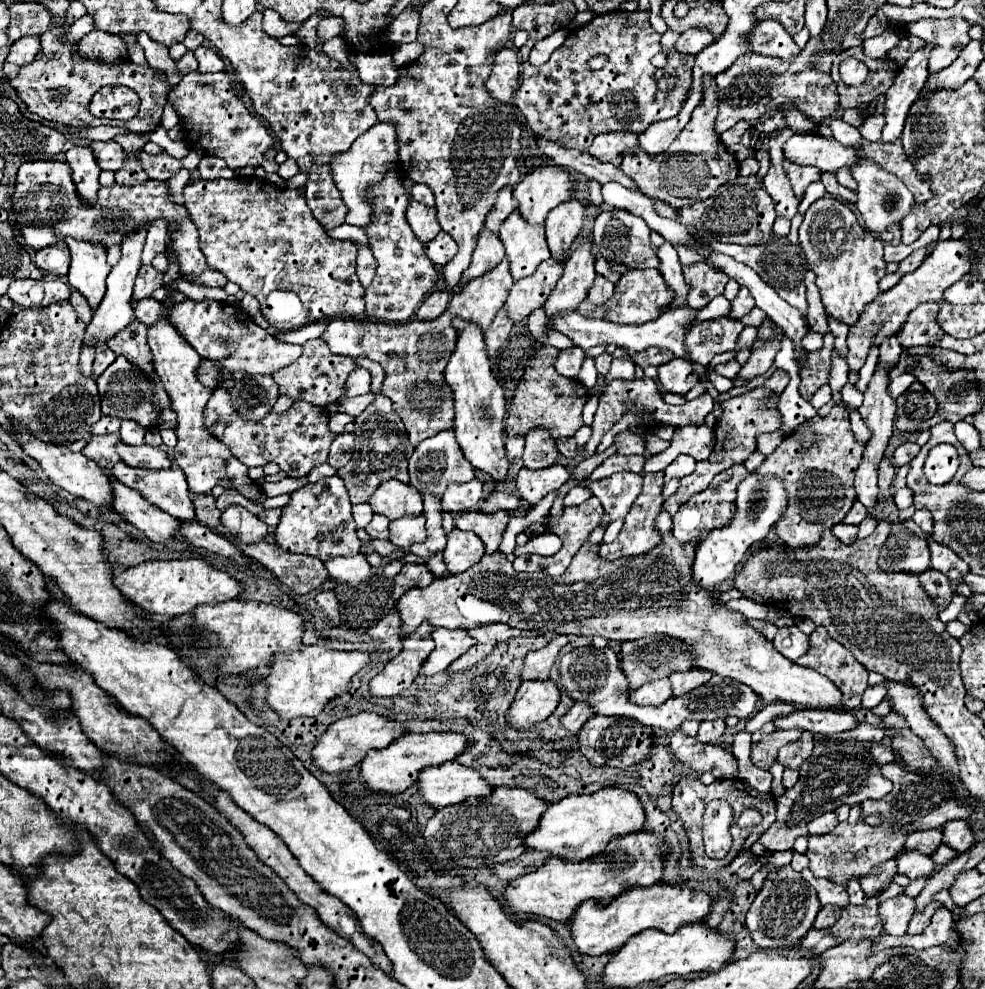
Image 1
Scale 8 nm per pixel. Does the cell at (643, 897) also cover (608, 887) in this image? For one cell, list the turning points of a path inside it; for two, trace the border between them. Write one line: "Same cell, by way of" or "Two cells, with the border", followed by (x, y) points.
Two cells, with the border (576, 910), (582, 902), (589, 899), (607, 904), (620, 896), (620, 894), (626, 892), (626, 890), (630, 890), (630, 888), (648, 887), (661, 883)

